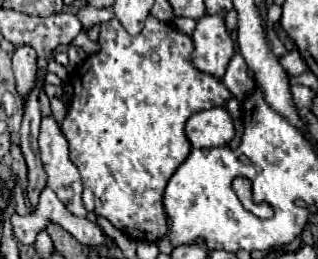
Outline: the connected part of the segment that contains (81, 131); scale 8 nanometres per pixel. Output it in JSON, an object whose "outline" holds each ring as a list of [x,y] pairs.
{"outline":[[[153,16],[147,18],[145,28],[137,36],[129,36],[117,18],[103,22],[99,44],[101,50],[85,60],[79,86],[75,82],[73,102],[61,122],[61,132],[69,142],[69,158],[81,172],[85,208],[97,216],[105,216],[113,226],[139,242],[157,242],[167,234],[163,190],[191,152],[185,122],[195,112],[223,106],[231,94],[219,78],[201,74],[193,66],[191,38]]]}

